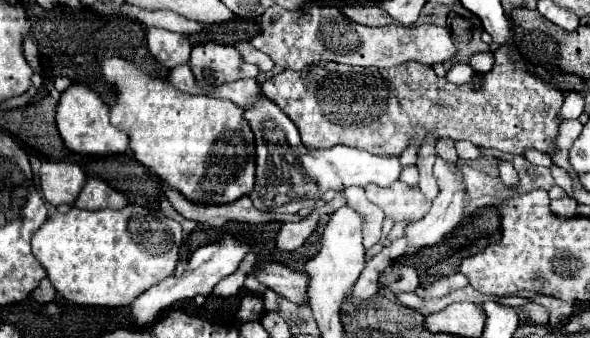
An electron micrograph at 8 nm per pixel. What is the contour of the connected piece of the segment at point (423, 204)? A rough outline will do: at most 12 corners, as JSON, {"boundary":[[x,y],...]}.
{"boundary":[[403,182],[367,184],[365,194],[395,222],[415,222],[431,206]]}

